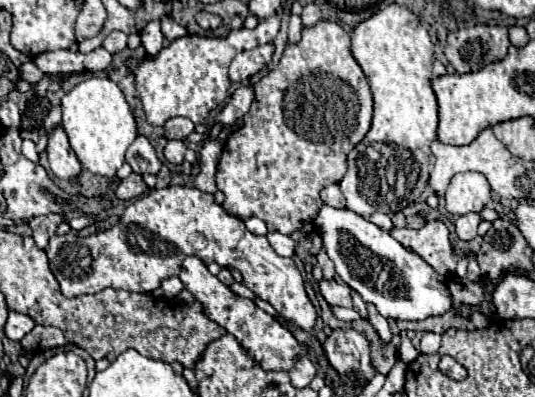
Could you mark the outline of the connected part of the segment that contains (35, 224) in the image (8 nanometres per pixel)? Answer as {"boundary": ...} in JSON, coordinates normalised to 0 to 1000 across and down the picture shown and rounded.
{"boundary":[[[75,542],[75,547],[64,547],[60,557],[52,557],[52,567],[60,577],[60,602],[67,607],[67,617],[75,627],[86,622],[86,612],[93,607],[93,597],[101,592],[101,582],[112,562],[116,562],[112,542]]]}

